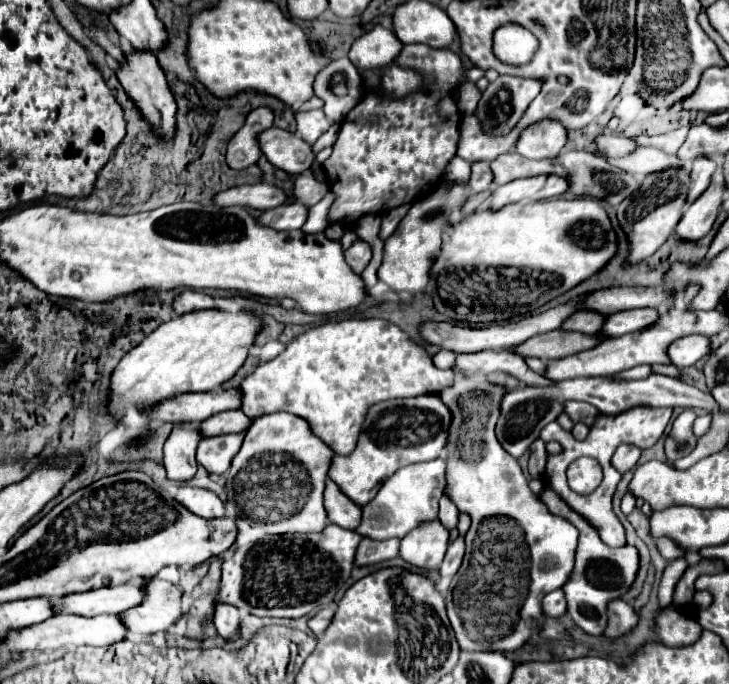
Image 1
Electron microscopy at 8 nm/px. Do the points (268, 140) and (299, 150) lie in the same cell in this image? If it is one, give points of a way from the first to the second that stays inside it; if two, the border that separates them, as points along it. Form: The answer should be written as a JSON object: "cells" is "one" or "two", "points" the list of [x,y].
{"cells":"one","points":[[284,135]]}

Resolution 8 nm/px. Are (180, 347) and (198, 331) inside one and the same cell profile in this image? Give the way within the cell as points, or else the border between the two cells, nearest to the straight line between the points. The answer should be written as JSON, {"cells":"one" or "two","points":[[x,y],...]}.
{"cells":"one","points":[[190,342]]}

